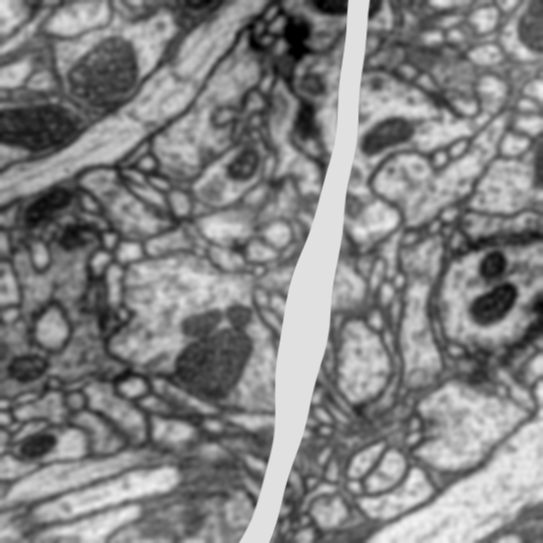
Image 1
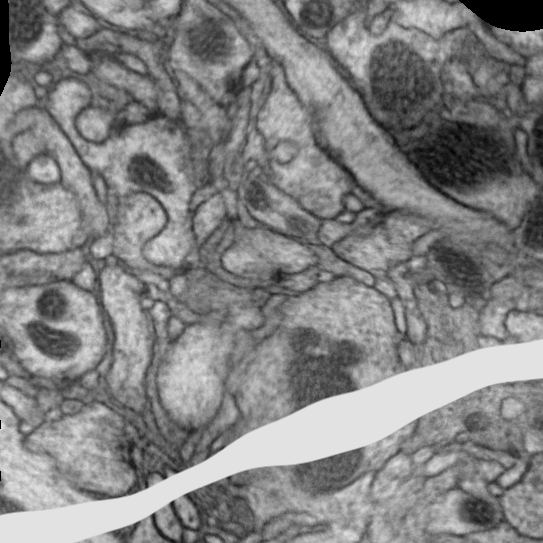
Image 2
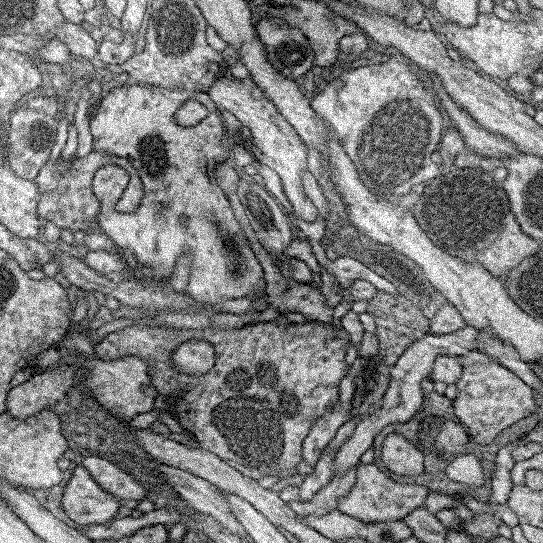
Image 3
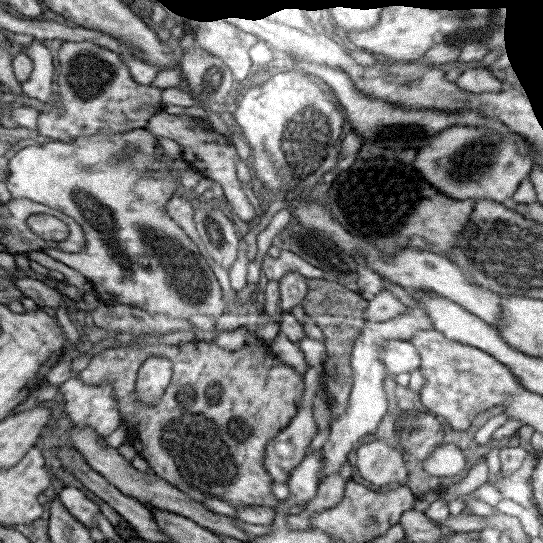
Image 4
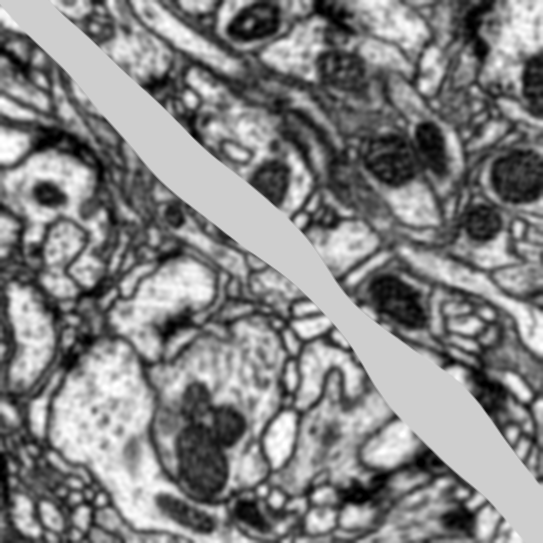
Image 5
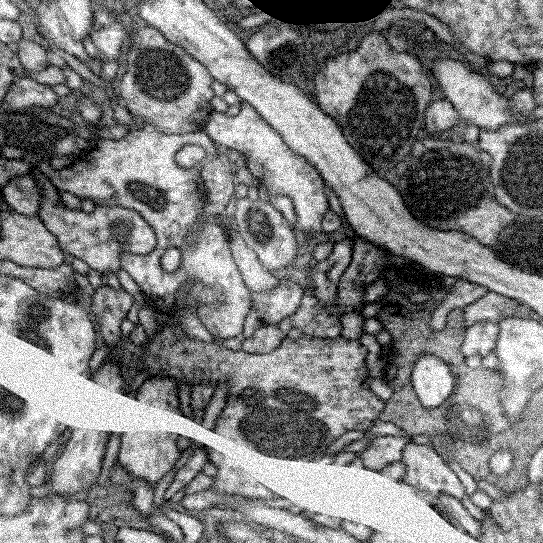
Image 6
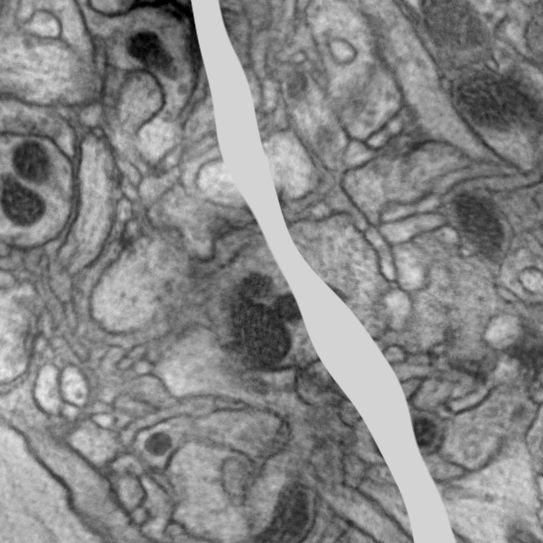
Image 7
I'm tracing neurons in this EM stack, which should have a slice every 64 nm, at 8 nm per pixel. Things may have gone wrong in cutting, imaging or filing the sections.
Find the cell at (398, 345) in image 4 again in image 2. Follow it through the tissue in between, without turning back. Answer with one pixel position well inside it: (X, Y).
(494, 312)

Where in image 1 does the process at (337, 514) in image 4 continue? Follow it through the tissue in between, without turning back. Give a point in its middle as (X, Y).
(51, 407)

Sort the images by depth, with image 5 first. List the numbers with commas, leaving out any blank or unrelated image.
5, 7, 2, 1, 6, 3, 4

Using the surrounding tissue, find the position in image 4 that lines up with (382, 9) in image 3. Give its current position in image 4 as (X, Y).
(282, 19)

